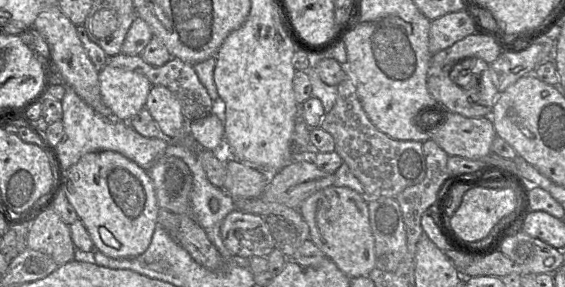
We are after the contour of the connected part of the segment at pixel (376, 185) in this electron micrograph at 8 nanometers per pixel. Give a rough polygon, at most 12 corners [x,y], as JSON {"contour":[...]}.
{"contour":[[351,75],[320,128],[364,188],[395,198],[426,175],[423,142],[395,140]]}

